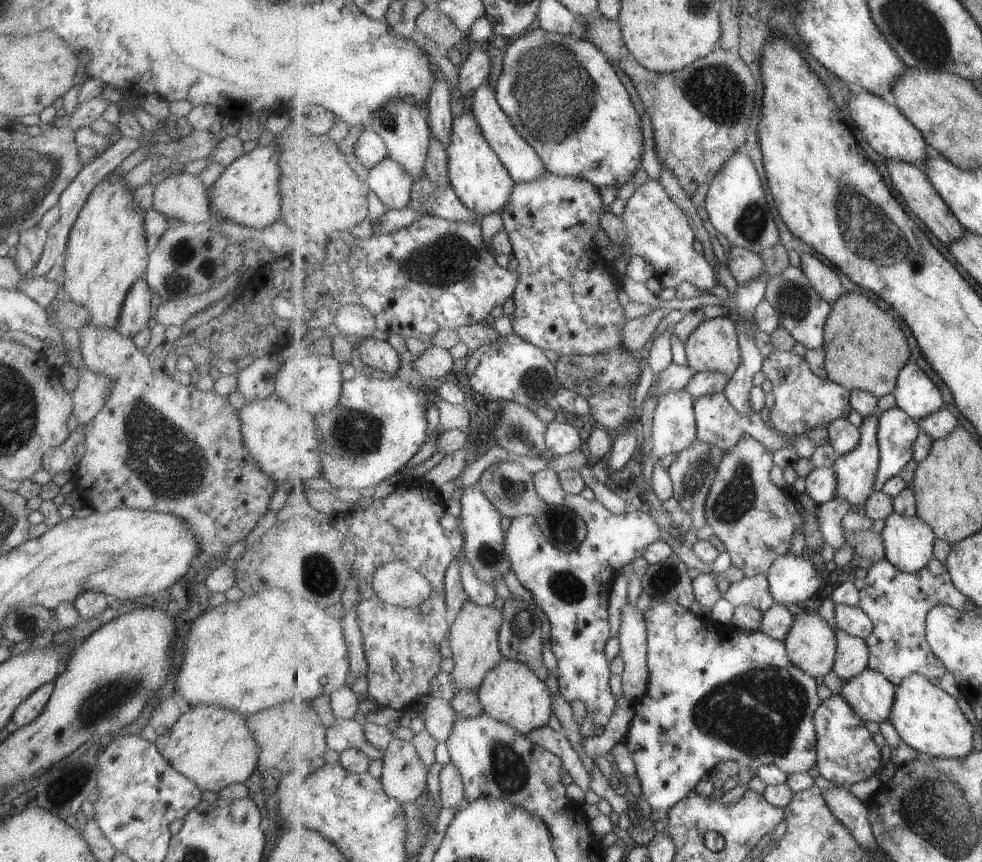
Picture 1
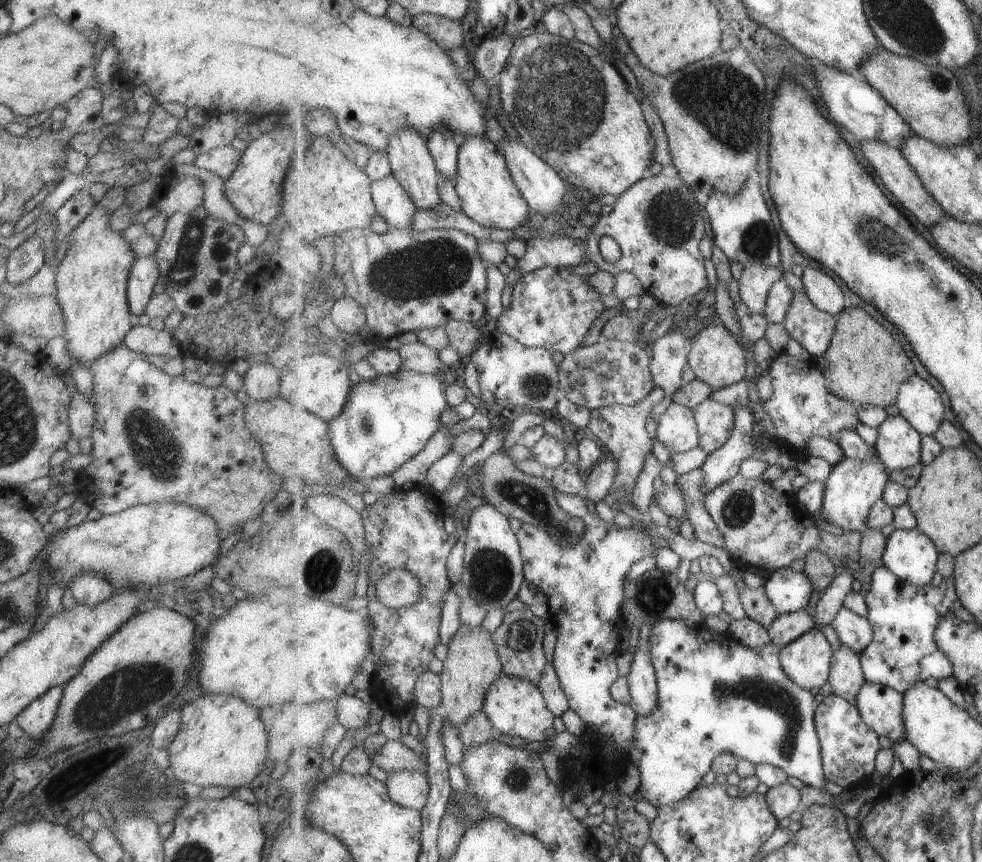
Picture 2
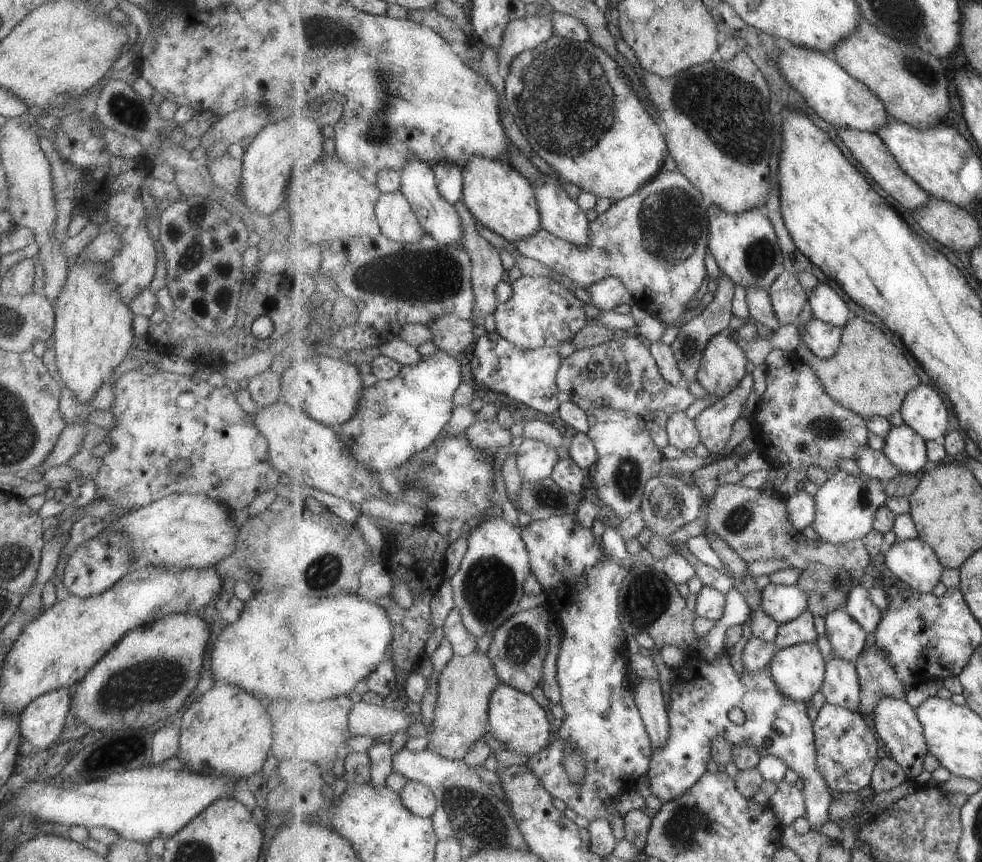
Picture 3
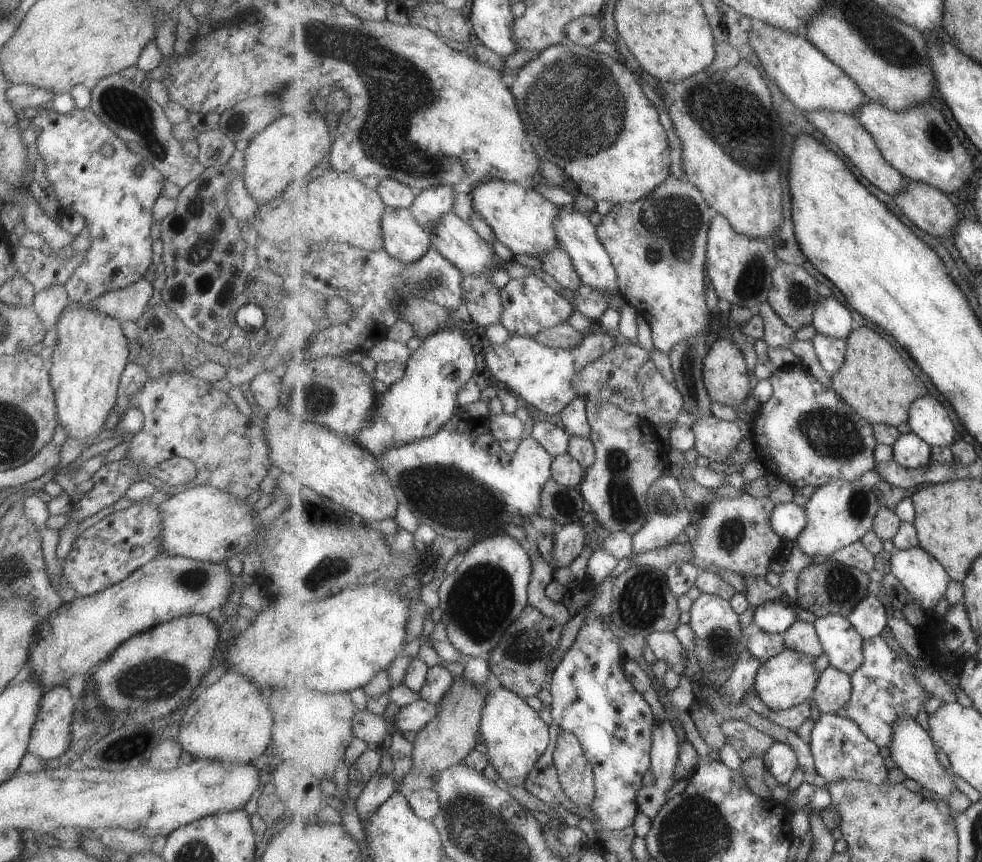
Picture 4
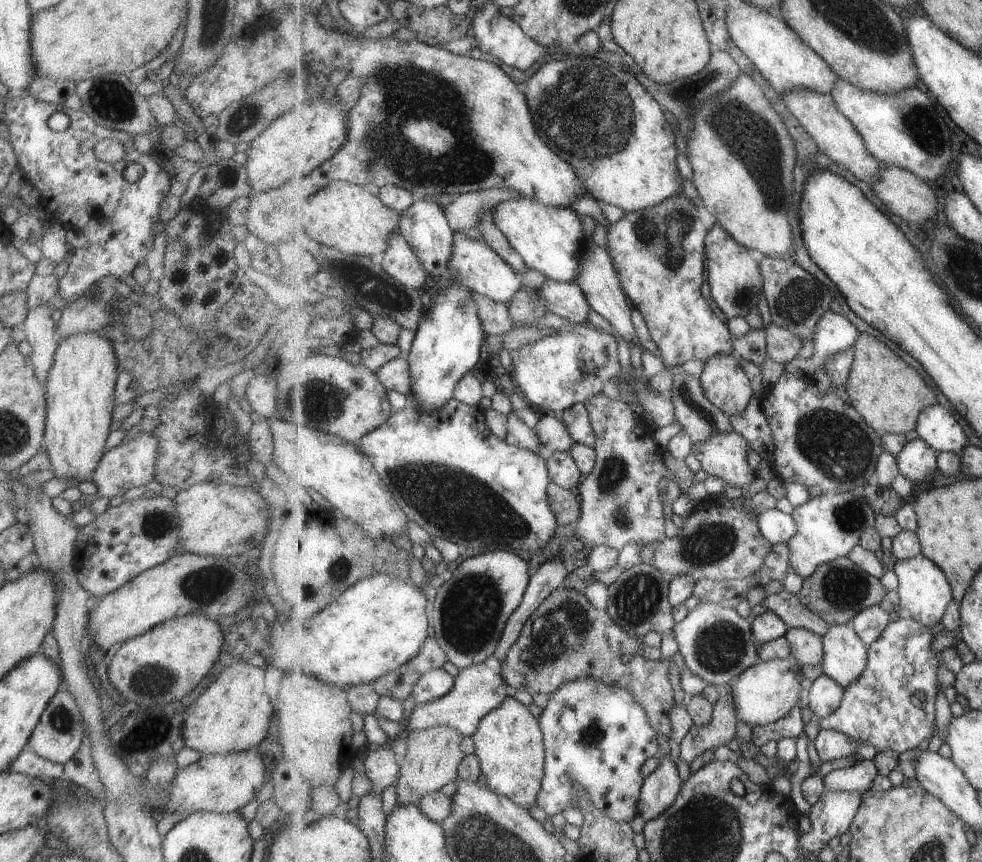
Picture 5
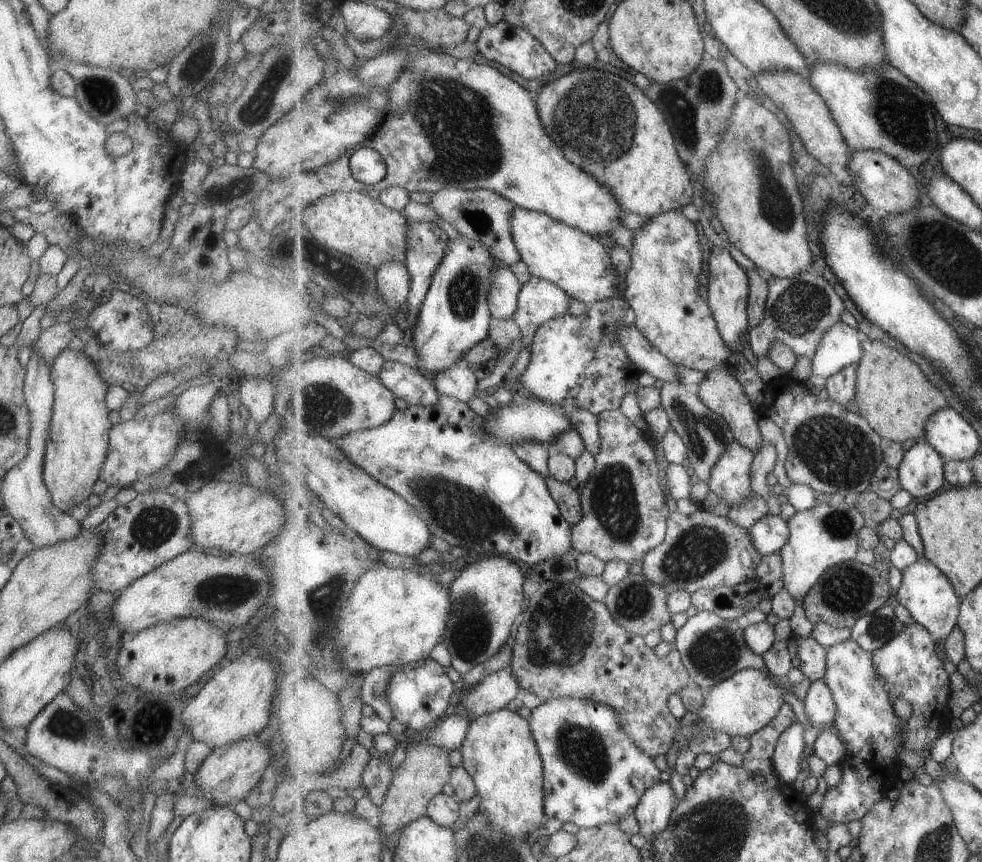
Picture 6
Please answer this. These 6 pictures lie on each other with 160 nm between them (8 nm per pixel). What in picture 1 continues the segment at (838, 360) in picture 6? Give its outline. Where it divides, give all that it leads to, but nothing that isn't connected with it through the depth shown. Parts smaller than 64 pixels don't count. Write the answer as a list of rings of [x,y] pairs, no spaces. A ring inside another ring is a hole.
[[[803,253],[801,267],[825,300],[834,303],[845,294],[841,278],[837,276],[837,272],[833,272],[832,264],[825,264],[821,258],[817,258],[811,253]]]

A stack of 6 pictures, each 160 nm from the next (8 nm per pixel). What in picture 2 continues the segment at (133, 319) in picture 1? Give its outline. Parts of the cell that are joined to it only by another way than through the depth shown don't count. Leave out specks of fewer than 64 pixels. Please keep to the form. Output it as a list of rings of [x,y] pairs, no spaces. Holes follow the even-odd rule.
[[[154,254],[135,257],[126,282],[127,306],[134,319],[144,313],[144,308],[152,295],[151,288],[158,281],[157,277],[160,276]]]

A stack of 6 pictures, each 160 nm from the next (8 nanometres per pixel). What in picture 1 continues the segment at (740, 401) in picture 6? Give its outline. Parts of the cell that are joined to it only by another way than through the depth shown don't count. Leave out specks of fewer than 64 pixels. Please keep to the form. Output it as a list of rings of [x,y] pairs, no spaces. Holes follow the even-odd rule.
[[[732,316],[705,319],[685,342],[687,364],[696,372],[722,372],[733,376],[742,361],[736,322]]]

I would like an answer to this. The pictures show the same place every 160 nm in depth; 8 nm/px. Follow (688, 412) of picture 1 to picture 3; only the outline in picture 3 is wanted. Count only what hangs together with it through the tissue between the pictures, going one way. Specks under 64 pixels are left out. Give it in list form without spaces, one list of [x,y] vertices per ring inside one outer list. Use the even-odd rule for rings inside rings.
[[[685,411],[668,417],[666,431],[669,436],[669,443],[681,451],[691,450],[702,445],[702,438],[696,420],[695,418],[689,418]]]

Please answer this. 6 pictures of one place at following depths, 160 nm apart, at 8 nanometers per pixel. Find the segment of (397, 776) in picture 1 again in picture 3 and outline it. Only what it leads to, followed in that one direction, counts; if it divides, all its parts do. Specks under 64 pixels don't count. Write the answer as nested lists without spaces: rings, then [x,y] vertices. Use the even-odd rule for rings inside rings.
[[[408,779],[399,793],[411,812],[422,817],[437,817],[438,798],[426,784]]]

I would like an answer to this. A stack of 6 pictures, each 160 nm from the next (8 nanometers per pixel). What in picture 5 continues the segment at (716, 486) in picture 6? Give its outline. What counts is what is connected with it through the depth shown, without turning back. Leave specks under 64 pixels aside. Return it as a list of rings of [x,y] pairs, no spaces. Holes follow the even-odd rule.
[[[733,429],[714,432],[705,442],[697,443],[693,453],[701,462],[701,468],[705,469],[711,477],[723,478],[728,482],[728,486],[736,486],[744,491],[756,477],[754,468],[751,468],[747,462],[747,450],[749,449],[748,440]]]

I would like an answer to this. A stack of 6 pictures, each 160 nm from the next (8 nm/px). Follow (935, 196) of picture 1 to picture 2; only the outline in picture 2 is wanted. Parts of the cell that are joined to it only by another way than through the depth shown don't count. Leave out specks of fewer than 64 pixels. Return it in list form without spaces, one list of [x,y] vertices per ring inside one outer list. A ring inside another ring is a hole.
[[[864,140],[861,142],[861,151],[881,178],[882,185],[896,197],[897,202],[909,210],[924,226],[931,230],[944,221],[946,218],[944,208],[925,188],[921,177],[913,168],[913,165],[909,164],[901,149],[883,141]]]

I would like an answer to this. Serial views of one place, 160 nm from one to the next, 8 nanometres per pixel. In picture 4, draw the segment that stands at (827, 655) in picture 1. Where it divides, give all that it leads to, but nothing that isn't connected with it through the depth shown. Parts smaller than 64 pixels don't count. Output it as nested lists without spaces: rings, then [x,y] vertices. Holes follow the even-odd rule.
[[[786,648],[761,665],[754,686],[757,696],[773,711],[793,708],[801,702],[812,699],[820,678],[816,660],[817,658],[808,654]]]

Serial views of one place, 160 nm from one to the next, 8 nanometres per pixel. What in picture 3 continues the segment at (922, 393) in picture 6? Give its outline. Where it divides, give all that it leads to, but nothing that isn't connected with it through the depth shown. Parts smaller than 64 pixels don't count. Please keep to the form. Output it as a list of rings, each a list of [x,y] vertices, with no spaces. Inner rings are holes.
[[[852,316],[843,330],[841,346],[835,356],[828,359],[819,358],[803,343],[798,346],[794,357],[816,370],[826,391],[838,403],[853,409],[867,420],[875,415],[888,417],[900,412],[909,391],[923,383],[921,376],[901,354],[901,350],[875,324]]]

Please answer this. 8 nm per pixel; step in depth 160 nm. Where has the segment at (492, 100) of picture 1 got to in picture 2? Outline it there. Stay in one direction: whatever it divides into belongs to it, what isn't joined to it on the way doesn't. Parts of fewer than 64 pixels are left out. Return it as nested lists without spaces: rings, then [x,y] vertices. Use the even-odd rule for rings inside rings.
[[[506,135],[499,146],[505,155],[508,169],[512,172],[517,186],[520,186],[531,209],[548,215],[549,213],[558,213],[563,207],[566,207],[564,198],[569,190],[569,185],[559,176],[556,168],[537,156],[537,153],[533,152],[520,138],[516,139]]]

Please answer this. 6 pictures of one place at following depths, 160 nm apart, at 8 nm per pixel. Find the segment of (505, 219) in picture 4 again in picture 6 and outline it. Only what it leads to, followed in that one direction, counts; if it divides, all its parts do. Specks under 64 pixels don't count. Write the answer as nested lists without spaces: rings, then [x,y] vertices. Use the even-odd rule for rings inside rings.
[[[523,207],[512,212],[512,225],[515,244],[531,276],[558,284],[586,306],[617,296],[619,280],[607,247],[592,234],[555,220],[547,213]]]

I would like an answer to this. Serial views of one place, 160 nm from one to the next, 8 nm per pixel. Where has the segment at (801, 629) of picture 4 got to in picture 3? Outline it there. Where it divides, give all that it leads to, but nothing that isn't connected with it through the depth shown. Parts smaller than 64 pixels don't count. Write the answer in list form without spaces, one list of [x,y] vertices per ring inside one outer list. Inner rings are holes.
[[[807,609],[801,616],[780,624],[775,642],[777,648],[782,649],[804,642],[817,642],[821,636],[815,628],[813,616],[814,614]]]

